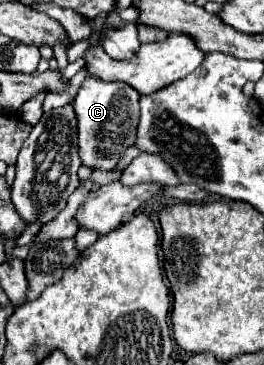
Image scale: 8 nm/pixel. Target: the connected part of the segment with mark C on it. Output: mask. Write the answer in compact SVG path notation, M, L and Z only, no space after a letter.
M85 79L73 101L73 107L77 113L77 147L81 151L81 163L95 171L111 171L113 167L117 167L119 157L129 147L135 145L137 119L139 119L139 93L127 83L107 83L99 79Z

